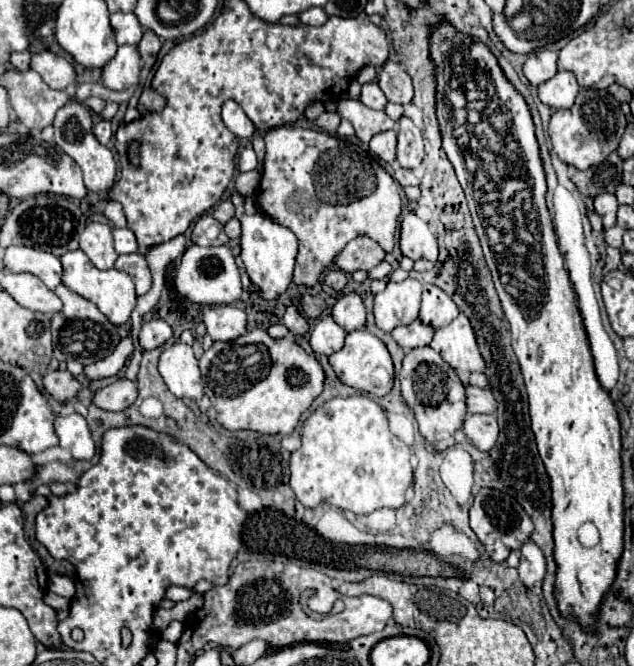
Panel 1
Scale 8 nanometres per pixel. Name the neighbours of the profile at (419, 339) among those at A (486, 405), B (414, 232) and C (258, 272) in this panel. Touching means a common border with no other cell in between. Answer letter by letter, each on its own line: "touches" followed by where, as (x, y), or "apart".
A: apart
B: apart
C: apart

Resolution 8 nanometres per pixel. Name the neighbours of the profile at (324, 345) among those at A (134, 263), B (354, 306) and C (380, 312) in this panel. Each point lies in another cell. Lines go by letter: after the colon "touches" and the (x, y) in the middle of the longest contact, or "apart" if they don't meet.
A: apart
B: touches (337, 322)
C: apart

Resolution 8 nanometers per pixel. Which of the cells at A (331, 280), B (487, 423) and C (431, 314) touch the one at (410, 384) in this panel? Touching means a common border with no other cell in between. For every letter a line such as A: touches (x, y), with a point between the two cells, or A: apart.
A: apart
B: touches (463, 423)
C: apart

